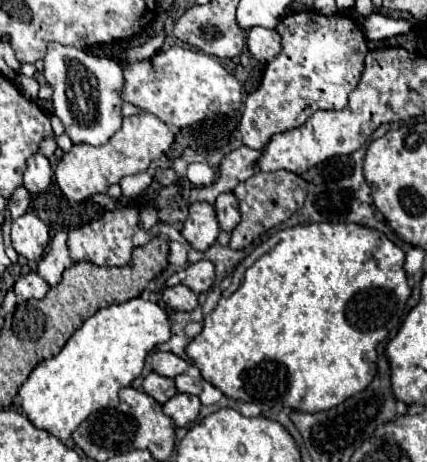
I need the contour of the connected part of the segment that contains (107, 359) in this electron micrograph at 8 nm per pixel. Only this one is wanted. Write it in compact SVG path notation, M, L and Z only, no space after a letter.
M136 297L100 309L84 321L56 357L42 361L30 373L28 381L20 387L22 409L34 427L50 431L60 441L70 443L70 435L90 413L116 407L118 391L142 373L146 355L168 339L168 311L154 301Z

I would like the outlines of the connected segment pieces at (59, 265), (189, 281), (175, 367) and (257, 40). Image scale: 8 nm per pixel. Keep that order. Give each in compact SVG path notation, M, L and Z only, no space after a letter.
M56 231L46 255L38 263L38 273L48 285L58 285L62 279L62 273L74 263L70 257L66 241L68 241L68 233Z
M202 259L190 267L186 267L180 273L174 273L166 285L186 285L190 287L194 293L206 293L212 285L214 285L214 267L212 263L208 263L208 259Z
M156 351L152 355L152 369L158 373L158 375L164 375L164 377L170 377L174 379L176 375L182 375L186 373L186 369L190 367L188 361L176 357L174 353L164 353L164 351Z
M252 27L248 31L248 49L260 63L270 63L282 51L282 39L276 29Z

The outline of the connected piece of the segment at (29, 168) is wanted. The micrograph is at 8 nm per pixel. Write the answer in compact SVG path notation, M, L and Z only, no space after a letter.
M40 153L30 155L24 171L24 187L30 191L30 195L44 191L50 185L50 181L52 181L52 167L48 159Z

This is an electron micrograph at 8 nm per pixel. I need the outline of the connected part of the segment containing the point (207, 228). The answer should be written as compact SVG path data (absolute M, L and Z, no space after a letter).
M192 203L188 209L188 219L182 225L184 239L196 249L206 251L220 233L216 211L210 203Z

